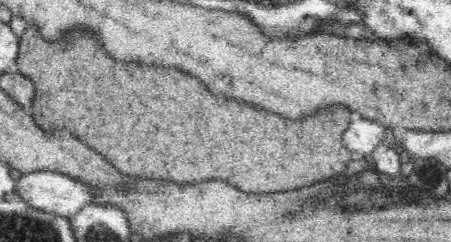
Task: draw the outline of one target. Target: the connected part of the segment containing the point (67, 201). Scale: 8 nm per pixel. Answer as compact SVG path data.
M56 171L23 174L17 180L17 194L33 208L63 218L76 215L95 199L93 188Z

